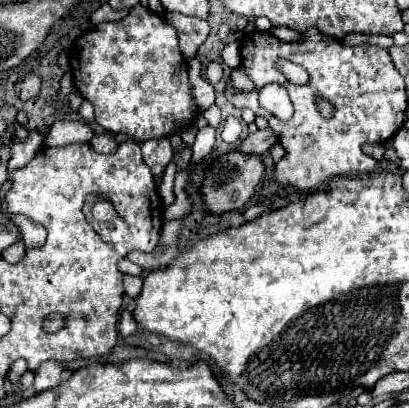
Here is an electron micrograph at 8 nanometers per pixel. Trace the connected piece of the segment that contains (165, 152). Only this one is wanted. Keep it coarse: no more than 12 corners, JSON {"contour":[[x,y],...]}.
{"contour":[[169,138],[141,144],[145,164],[159,182],[173,158]]}

